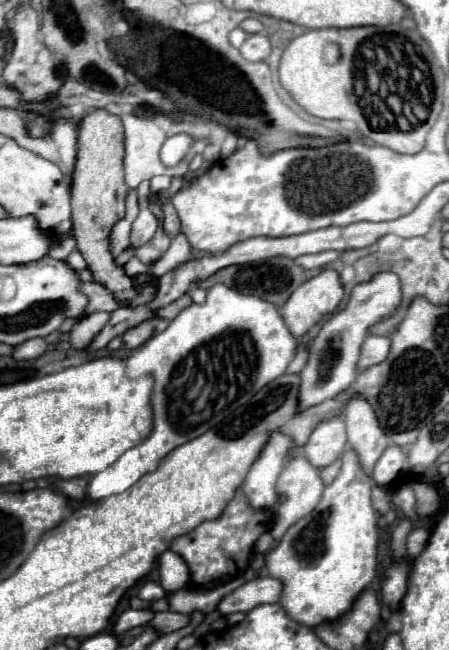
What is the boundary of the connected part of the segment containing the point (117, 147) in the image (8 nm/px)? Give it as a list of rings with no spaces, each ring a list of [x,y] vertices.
[[[93,109],[91,113],[87,113],[83,117],[83,121],[79,125],[79,155],[77,155],[77,165],[75,165],[75,173],[73,173],[73,185],[71,185],[73,237],[77,239],[77,249],[81,251],[81,255],[87,261],[87,269],[91,271],[93,281],[101,283],[103,287],[113,291],[113,295],[117,297],[117,301],[121,305],[139,307],[139,305],[145,305],[145,303],[155,299],[159,283],[157,283],[157,279],[151,279],[147,285],[137,289],[133,283],[133,277],[129,277],[125,273],[125,267],[115,261],[111,247],[109,247],[109,235],[111,235],[113,225],[117,223],[117,219],[125,217],[127,193],[129,193],[129,189],[123,181],[123,125],[121,125],[121,119],[115,115],[109,115],[105,109]]]

